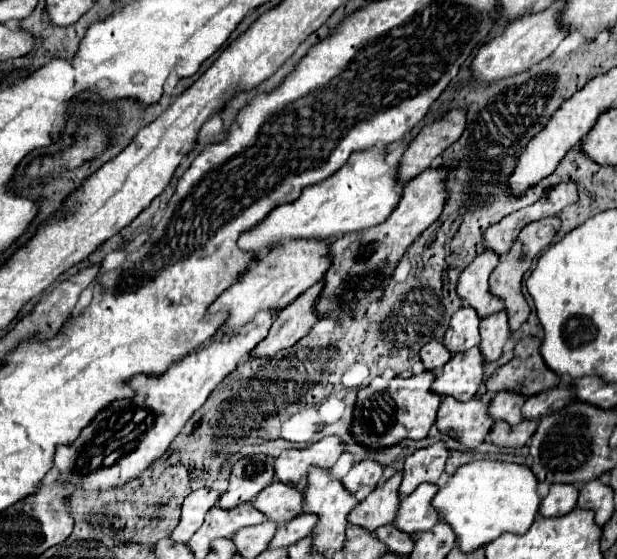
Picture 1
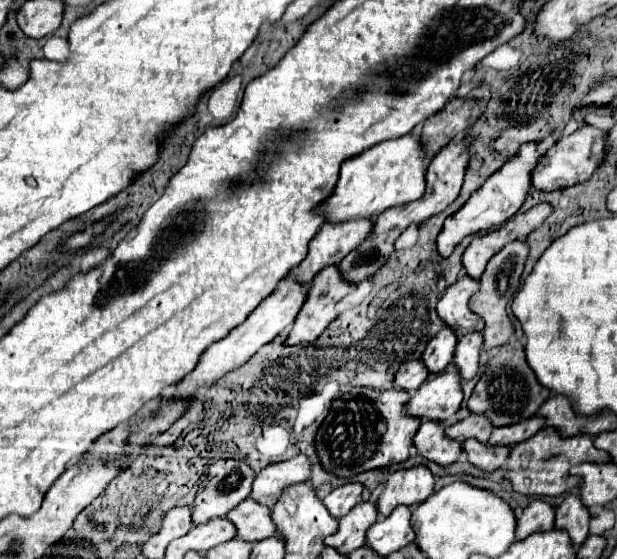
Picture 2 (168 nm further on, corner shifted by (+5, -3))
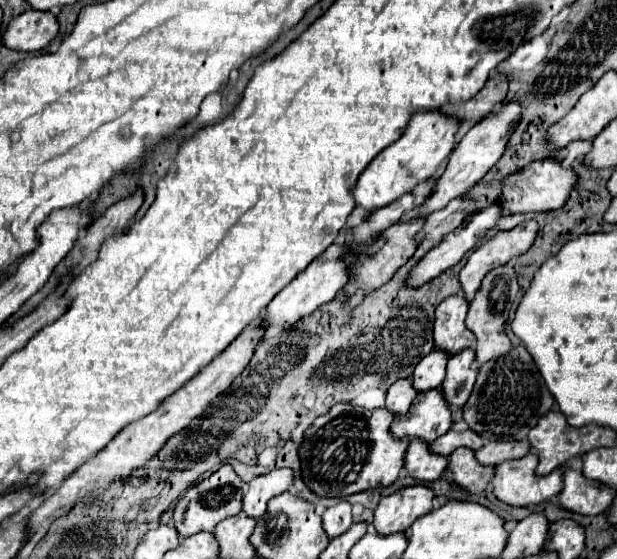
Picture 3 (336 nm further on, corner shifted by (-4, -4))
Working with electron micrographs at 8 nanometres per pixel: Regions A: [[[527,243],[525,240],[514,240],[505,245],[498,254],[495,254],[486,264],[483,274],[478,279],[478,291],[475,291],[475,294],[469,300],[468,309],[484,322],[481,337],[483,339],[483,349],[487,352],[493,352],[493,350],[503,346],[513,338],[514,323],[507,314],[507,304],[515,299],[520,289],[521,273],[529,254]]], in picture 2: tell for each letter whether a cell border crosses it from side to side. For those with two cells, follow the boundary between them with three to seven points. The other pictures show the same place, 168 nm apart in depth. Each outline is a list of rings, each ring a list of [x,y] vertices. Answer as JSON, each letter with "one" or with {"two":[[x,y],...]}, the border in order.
{"A":"one"}

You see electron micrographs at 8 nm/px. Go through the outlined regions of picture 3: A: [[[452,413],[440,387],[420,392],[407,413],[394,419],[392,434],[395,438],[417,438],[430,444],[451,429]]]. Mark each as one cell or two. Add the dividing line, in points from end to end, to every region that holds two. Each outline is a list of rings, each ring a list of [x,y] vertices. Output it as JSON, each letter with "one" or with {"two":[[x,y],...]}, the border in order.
{"A":"one"}

